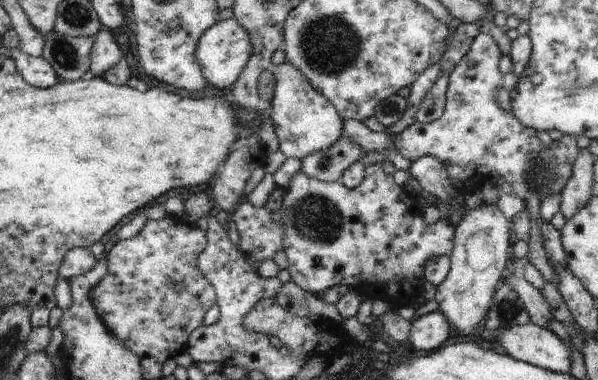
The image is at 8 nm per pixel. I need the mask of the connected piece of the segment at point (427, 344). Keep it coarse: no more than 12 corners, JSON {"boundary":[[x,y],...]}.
{"boundary":[[431,312],[411,323],[408,341],[418,354],[450,339],[448,317]]}

